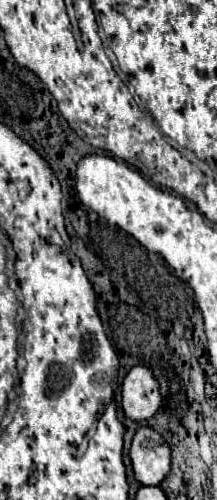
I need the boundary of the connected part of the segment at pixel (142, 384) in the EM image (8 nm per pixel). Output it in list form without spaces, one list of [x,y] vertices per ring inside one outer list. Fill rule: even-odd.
[[[133,366],[121,386],[121,408],[127,420],[145,422],[161,406],[159,384],[145,366]]]

